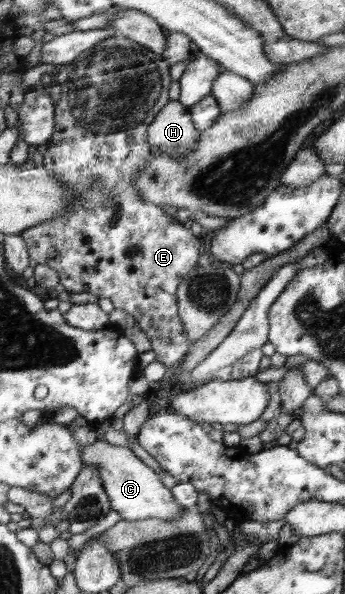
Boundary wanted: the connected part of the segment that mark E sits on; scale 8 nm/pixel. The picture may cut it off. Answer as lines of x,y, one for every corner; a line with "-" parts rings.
115,32
115,35
103,40
103,42
99,42
99,45
95,45
89,52
79,54
73,65
69,66
68,71
67,80
61,85
61,99
56,108
55,134
49,144
46,144
47,152
43,154
43,164
55,177
66,183
66,188
78,198
78,201
74,204
74,213
72,215
57,217
37,226
32,226
30,229
25,229
20,234
21,238
26,242
29,256
34,264
47,264
47,266
56,270
59,276
59,284
62,284
70,293
91,292
91,294
95,294
99,298
108,298
113,303
114,308
125,310
129,319
131,319
131,323
136,323
147,334
147,338
152,344
152,350
156,354
156,360
162,362
165,366
173,366
173,368
177,366
179,368
182,362
185,361
186,354
189,353
193,342
190,342
190,339
186,337
188,334
186,334
185,323
182,322
179,315
177,292
181,283
199,264
201,242
184,225
181,226
179,222
173,220
173,217
167,216
159,208
159,205
144,201
142,195
139,195
134,187
135,179
152,159
151,146
149,146
149,127
153,124
154,118
169,102
169,96
167,96
167,90
169,90
169,84
171,84
169,63
160,54
155,54
150,48
143,47
141,44
135,43
134,40
127,39
126,36

